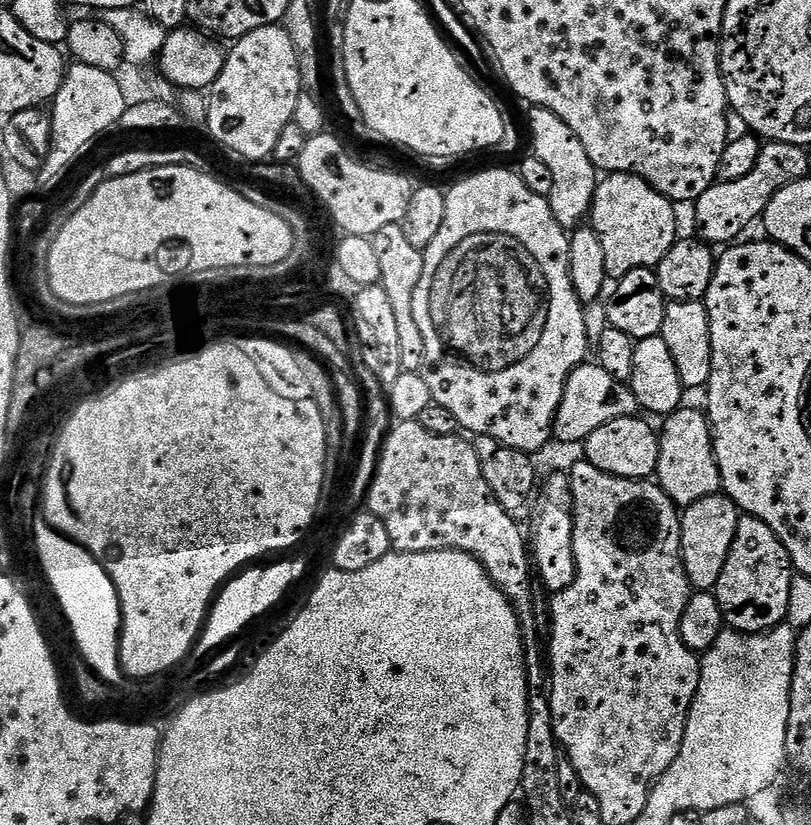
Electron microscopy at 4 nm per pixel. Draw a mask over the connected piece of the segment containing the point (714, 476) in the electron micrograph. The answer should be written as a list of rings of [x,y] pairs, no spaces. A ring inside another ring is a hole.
[[[681,406],[666,417],[663,421],[664,428],[659,429],[660,457],[655,475],[658,477],[659,483],[667,489],[672,499],[680,506],[687,506],[701,500],[704,496],[713,495],[722,484],[720,467],[716,463],[716,446],[712,435],[712,425],[709,417],[701,409],[700,412],[696,408]]]

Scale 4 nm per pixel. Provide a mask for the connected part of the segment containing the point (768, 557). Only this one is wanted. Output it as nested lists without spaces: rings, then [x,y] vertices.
[[[741,515],[726,566],[714,589],[727,623],[745,634],[771,630],[783,625],[790,616],[794,570],[788,548],[780,541],[775,530],[769,521],[761,520],[758,516]]]

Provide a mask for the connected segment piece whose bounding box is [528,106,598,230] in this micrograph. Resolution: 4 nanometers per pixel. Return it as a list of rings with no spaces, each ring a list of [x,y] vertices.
[[[543,106],[533,107],[531,111],[528,116],[532,123],[531,151],[550,166],[550,175],[554,178],[554,186],[546,198],[548,205],[556,221],[565,230],[575,230],[589,219],[598,183],[597,170],[574,130],[570,130],[570,126],[566,126],[566,122],[558,118],[558,114]]]

